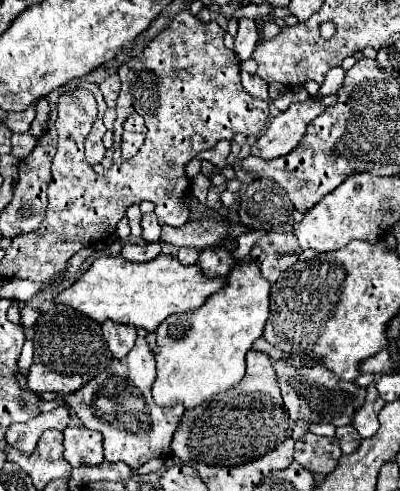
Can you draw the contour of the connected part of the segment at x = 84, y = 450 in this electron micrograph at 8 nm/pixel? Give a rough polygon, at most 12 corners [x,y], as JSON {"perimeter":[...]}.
{"perimeter":[[83,425],[65,431],[71,467],[103,463],[103,437]]}

